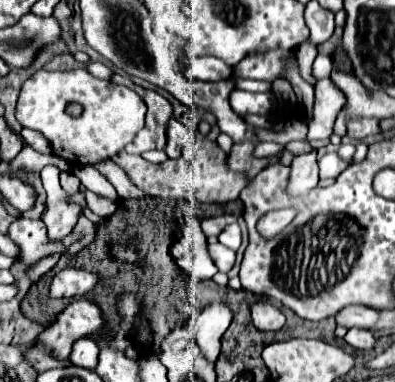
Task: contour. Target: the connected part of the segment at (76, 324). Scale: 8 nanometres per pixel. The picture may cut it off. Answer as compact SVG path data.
M87 300L71 302L57 318L53 326L39 334L39 340L51 346L51 352L61 360L69 358L71 344L79 338L85 338L91 332L103 328L101 310Z

